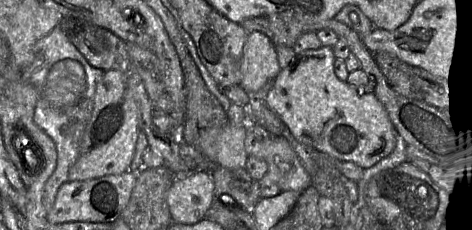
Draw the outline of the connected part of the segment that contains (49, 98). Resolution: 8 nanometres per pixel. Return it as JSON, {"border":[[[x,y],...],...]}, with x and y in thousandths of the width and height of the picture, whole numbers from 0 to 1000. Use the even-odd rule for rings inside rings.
{"border":[[[133,70],[104,148],[74,187],[70,265],[47,317],[47,343],[66,361],[78,396],[72,530],[110,600],[121,657],[119,726],[97,787],[91,835],[91,891],[100,926],[108,913],[129,804],[146,787],[146,739],[167,683],[174,591],[195,496],[203,374],[220,317],[218,304],[197,291],[146,170],[174,143],[186,100],[174,70]]]}

